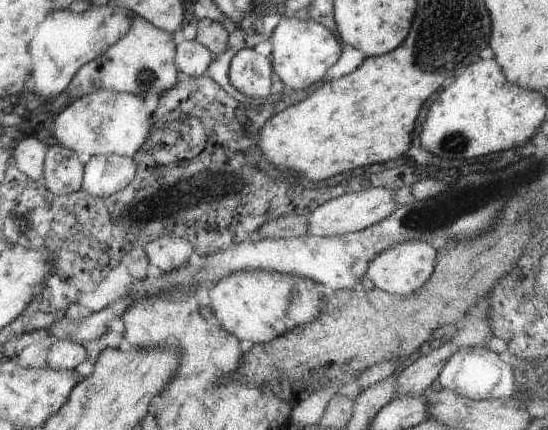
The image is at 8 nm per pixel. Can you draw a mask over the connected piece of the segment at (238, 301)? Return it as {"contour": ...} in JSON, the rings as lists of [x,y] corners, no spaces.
{"contour":[[[265,270],[236,272],[215,281],[209,287],[210,309],[220,327],[239,341],[264,344],[296,326],[315,322],[322,310],[325,288],[293,274]]]}

